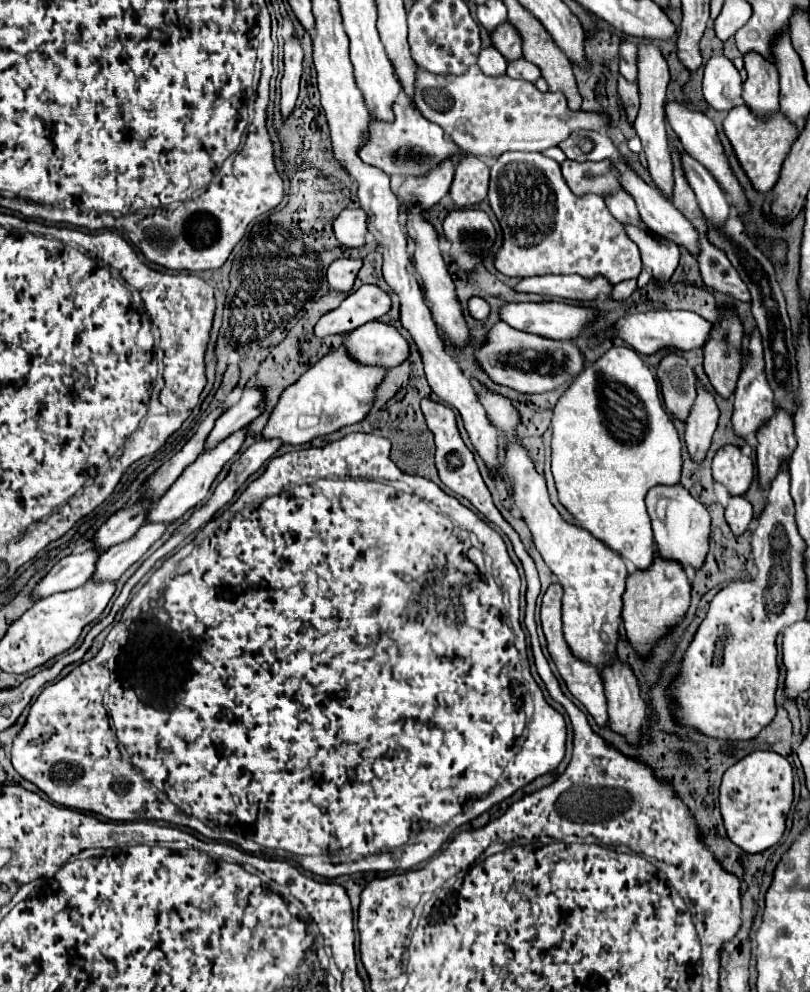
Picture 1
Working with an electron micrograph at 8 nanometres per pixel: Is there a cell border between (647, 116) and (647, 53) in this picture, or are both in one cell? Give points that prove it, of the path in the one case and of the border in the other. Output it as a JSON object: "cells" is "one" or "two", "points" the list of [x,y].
{"cells":"one","points":[[649,85]]}

